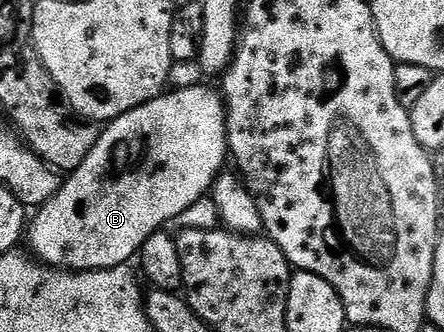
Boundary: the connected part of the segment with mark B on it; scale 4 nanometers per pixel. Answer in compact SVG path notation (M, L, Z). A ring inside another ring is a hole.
M186 86L183 90L171 89L169 92L163 92L150 102L144 103L143 106L132 108L132 112L124 112L124 116L115 118L99 133L96 144L92 152L78 165L75 170L63 181L61 188L56 192L54 198L48 199L44 205L37 207L35 216L28 226L28 242L30 238L29 249L33 257L39 262L45 262L47 266L55 267L59 270L103 270L104 268L116 268L117 266L127 265L131 260L130 257L137 255L142 246L157 230L169 227L169 222L181 219L182 213L196 200L207 197L211 193L214 182L218 175L223 173L222 166L228 162L230 154L230 132L228 129L228 115L226 113L226 103L223 102L221 93L217 89L209 90L206 86Z

